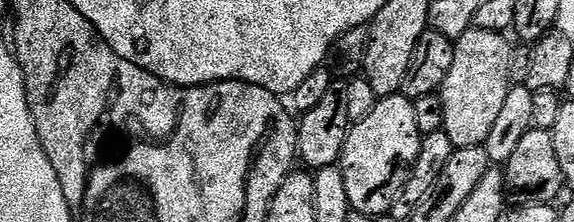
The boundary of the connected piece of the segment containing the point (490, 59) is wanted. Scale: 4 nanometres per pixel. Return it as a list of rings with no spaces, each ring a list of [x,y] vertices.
[[[475,28],[455,39],[454,64],[438,93],[442,109],[446,111],[443,130],[458,150],[484,145],[486,136],[490,136],[494,128],[494,119],[502,109],[502,103],[506,101],[514,49],[513,43],[508,43],[506,39],[504,34]]]

